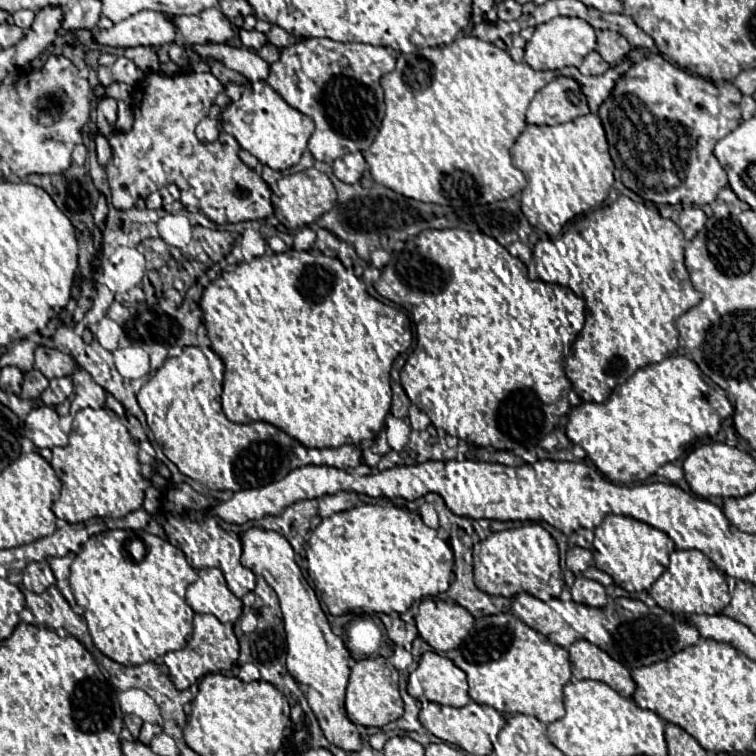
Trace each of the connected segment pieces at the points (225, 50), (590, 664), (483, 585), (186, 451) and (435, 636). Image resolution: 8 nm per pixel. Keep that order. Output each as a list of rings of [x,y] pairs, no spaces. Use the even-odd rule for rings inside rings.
[[[204,44],[204,46],[192,46],[194,52],[198,52],[204,58],[220,60],[228,68],[244,74],[248,80],[266,80],[268,78],[268,62],[262,60],[256,52],[250,52],[246,48],[232,48],[228,44]]]
[[[578,640],[570,648],[572,676],[578,680],[600,680],[614,688],[624,698],[632,698],[636,684],[630,670],[620,662],[612,660],[604,650],[590,644],[588,640]]]
[[[526,524],[504,532],[494,532],[474,546],[474,584],[490,596],[514,598],[528,592],[542,602],[558,598],[564,588],[564,576],[554,538],[540,524]]]
[[[186,346],[182,356],[168,358],[138,392],[138,404],[146,414],[146,422],[154,432],[154,438],[160,442],[166,458],[172,460],[184,476],[210,490],[238,492],[244,488],[260,488],[272,480],[284,478],[294,468],[294,446],[298,442],[268,422],[230,422],[224,416],[220,403],[224,370],[225,366],[216,353],[214,360],[209,359],[198,346]]]
[[[424,600],[416,614],[416,626],[424,642],[436,652],[448,652],[460,646],[474,626],[472,614],[444,600]]]

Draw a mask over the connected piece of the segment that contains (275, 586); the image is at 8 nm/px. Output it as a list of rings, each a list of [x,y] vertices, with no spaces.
[[[250,528],[242,534],[242,564],[250,568],[254,574],[262,576],[272,590],[278,594],[282,616],[284,616],[284,630],[286,630],[286,646],[288,646],[288,672],[298,684],[304,684],[308,704],[314,716],[320,722],[320,728],[330,744],[340,746],[342,750],[356,750],[360,748],[360,734],[358,726],[352,724],[346,716],[344,708],[344,694],[350,676],[350,652],[344,646],[344,640],[336,636],[328,624],[328,618],[316,598],[316,592],[302,576],[296,560],[294,550],[288,540],[272,530]]]

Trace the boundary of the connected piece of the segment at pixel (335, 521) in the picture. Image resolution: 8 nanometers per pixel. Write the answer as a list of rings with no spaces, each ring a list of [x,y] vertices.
[[[362,504],[338,512],[322,520],[312,530],[308,547],[305,556],[308,576],[312,578],[314,588],[320,592],[322,602],[332,616],[342,616],[354,610],[362,610],[366,614],[404,614],[412,606],[412,602],[422,600],[424,596],[442,594],[450,586],[454,566],[452,548],[444,540],[440,540],[436,530],[428,528],[420,516],[414,516],[408,510],[400,510],[396,506]]]

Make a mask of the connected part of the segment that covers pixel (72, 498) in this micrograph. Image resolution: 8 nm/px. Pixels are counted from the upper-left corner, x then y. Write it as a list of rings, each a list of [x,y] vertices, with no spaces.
[[[84,408],[74,416],[70,442],[66,448],[52,448],[52,468],[62,480],[62,494],[52,512],[66,522],[86,522],[90,518],[122,518],[142,508],[148,486],[138,462],[138,444],[130,436],[126,422],[106,408]]]

